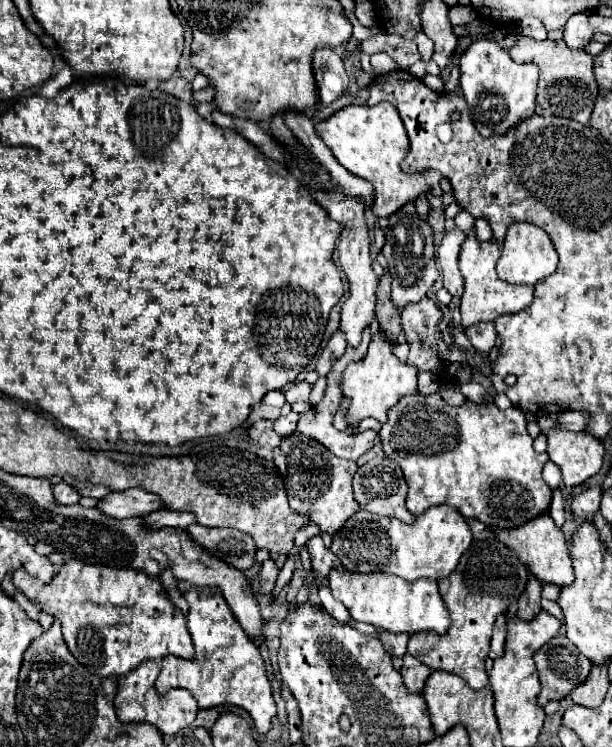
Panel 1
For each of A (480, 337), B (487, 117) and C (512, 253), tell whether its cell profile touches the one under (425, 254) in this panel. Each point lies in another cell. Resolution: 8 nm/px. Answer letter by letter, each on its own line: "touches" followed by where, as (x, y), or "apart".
A: apart
B: apart
C: apart

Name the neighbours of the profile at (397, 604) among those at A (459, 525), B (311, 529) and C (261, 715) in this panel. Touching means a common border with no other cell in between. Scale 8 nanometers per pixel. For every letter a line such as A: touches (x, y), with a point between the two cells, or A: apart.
A: touches (391, 573)
B: apart
C: apart

